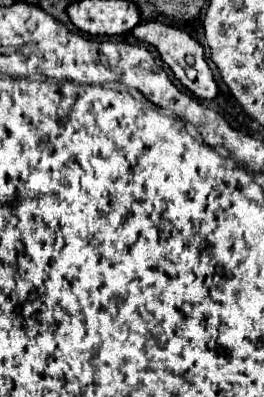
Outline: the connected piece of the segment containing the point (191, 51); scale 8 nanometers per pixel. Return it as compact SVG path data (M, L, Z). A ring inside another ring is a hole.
M142 21L138 23L134 29L132 29L132 35L138 39L138 41L144 41L144 43L150 43L156 47L156 51L160 53L162 61L172 69L174 77L186 87L190 89L192 93L196 93L196 97L200 99L214 99L216 97L216 83L214 83L214 77L210 73L210 67L204 59L204 49L202 45L192 39L186 31L178 29L178 27L172 27L172 25L164 25L164 23L158 23L158 21Z

